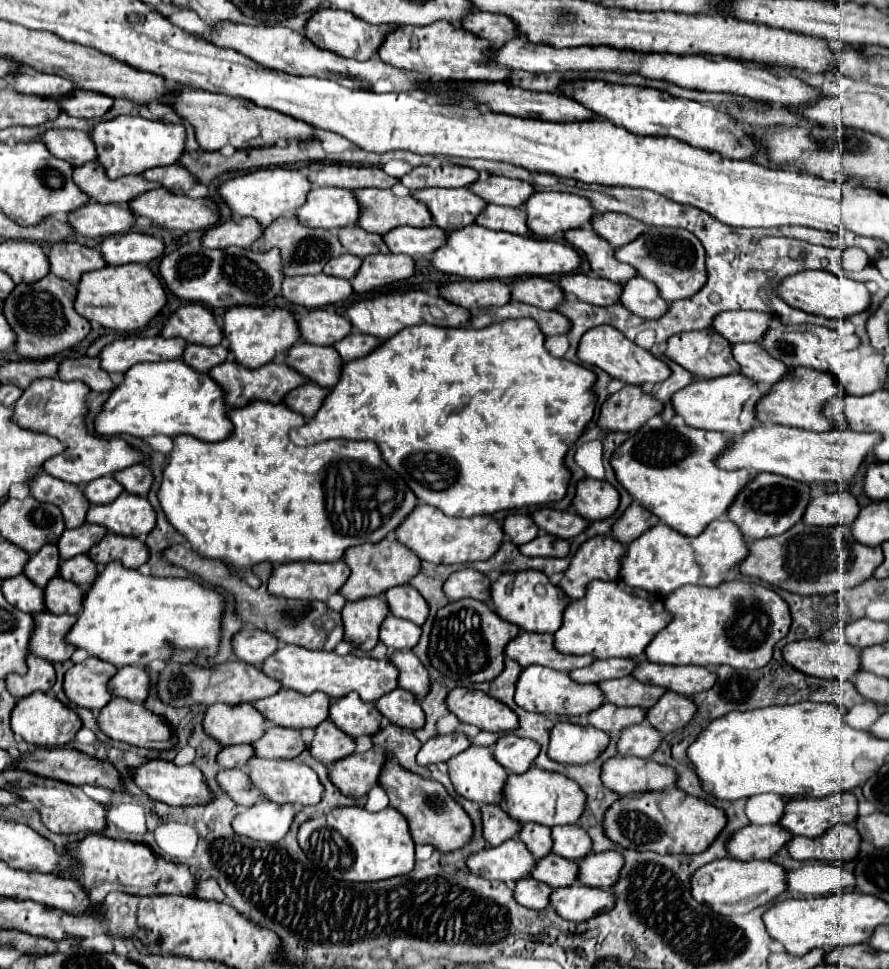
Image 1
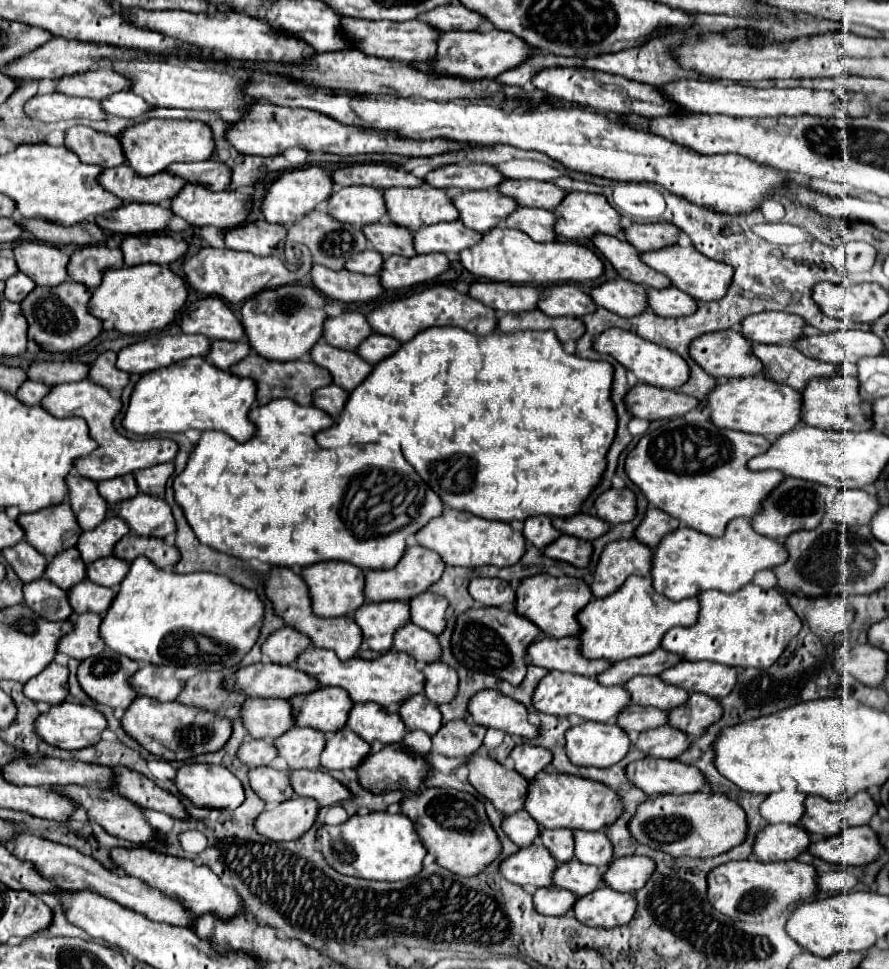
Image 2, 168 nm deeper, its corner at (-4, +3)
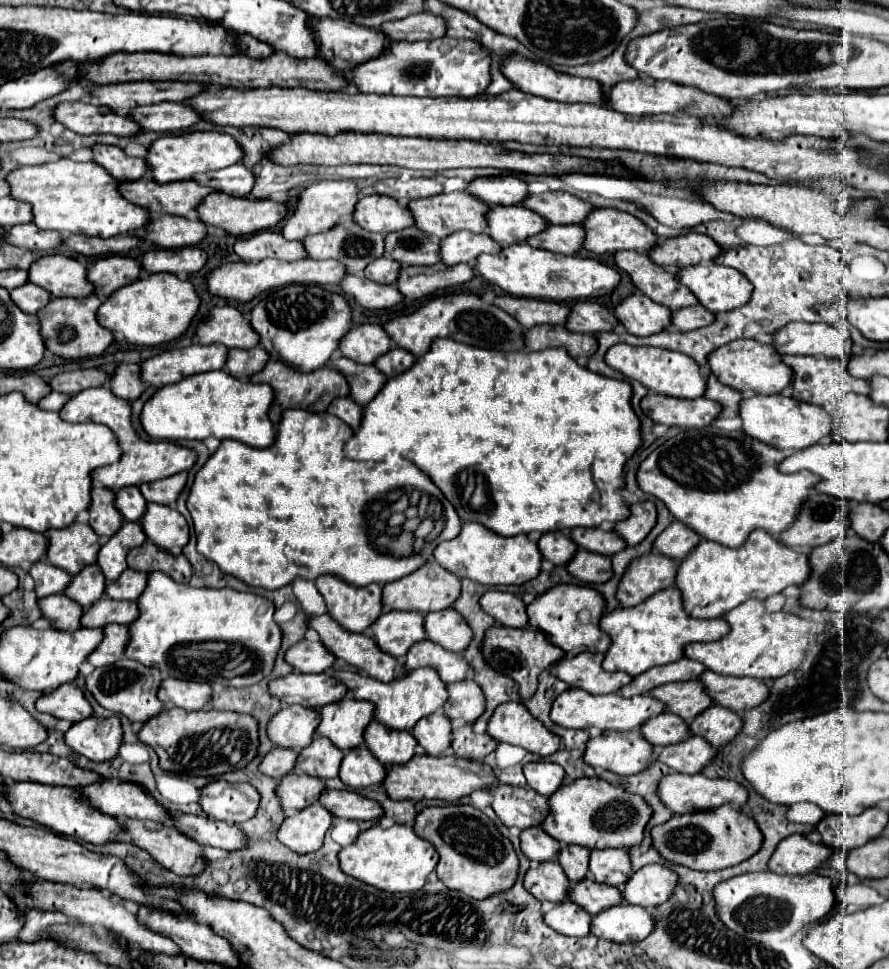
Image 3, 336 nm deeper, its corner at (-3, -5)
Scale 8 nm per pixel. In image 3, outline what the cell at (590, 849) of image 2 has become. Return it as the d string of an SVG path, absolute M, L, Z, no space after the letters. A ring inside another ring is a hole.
M596 849L590 855L590 877L598 883L622 887L634 873L626 849Z

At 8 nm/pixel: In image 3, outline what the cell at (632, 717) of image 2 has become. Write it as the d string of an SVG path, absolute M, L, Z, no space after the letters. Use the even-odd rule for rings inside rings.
M662 713L658 717L648 719L640 731L656 747L676 745L676 743L682 743L684 739L690 737L688 723L674 713Z

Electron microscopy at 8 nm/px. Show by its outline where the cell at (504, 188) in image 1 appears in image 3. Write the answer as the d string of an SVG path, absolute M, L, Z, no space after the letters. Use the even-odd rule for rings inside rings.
M548 191L544 195L530 195L522 205L530 207L542 215L548 223L554 225L582 225L586 215L594 205L566 193L566 191Z

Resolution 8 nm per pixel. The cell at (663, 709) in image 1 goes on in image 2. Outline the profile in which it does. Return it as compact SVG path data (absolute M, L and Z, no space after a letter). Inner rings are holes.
M691 693L687 703L669 711L669 725L683 731L689 739L695 739L719 717L721 705L717 699L707 697L703 693Z

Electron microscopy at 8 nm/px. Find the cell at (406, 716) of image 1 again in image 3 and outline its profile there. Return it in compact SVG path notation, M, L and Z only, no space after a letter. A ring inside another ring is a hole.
M440 711L440 713L434 713L430 717L420 719L416 723L412 735L426 749L428 755L438 757L440 753L450 749L450 743L452 743L452 723Z

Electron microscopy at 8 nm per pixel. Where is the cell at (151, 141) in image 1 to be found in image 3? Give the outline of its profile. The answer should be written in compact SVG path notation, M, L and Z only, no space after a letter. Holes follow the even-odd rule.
M192 131L184 135L162 135L152 143L146 155L146 161L152 167L152 177L158 183L192 179L196 173L224 169L234 163L240 163L242 159L244 159L244 149L236 143L236 139L218 131Z

